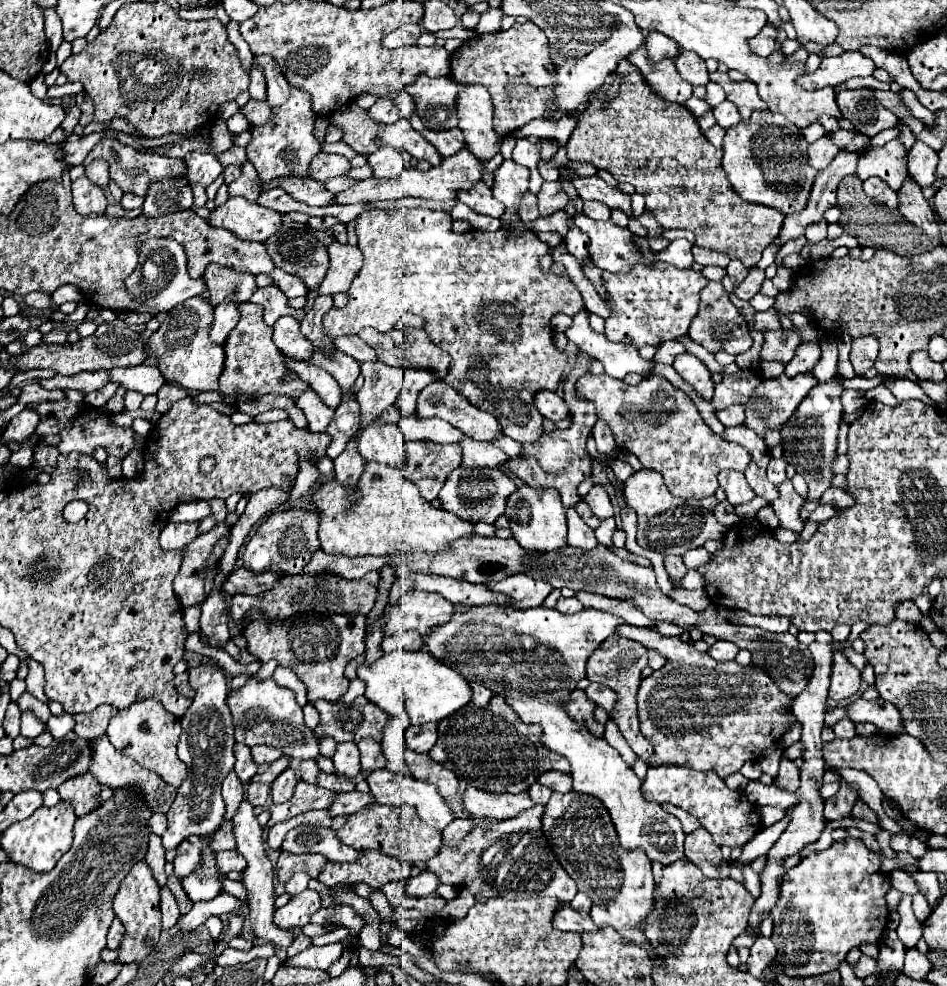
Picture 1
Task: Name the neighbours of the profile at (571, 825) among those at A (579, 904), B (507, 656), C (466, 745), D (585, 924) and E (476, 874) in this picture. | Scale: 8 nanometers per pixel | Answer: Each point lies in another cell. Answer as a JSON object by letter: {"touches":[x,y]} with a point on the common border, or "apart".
{"A":{"touches":[589,897]},"B":{"touches":[614,824]},"C":"apart","D":{"touches":[593,920]},"E":{"touches":[554,853]}}

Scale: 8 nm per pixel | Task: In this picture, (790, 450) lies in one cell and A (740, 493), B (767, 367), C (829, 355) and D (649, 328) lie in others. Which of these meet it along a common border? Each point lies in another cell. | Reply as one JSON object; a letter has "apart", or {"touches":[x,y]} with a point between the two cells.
{"A":"apart","B":"apart","C":{"touches":[828,379]},"D":"apart"}

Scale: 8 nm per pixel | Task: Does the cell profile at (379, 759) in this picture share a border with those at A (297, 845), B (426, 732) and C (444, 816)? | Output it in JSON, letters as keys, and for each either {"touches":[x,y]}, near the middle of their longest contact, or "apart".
{"A":"apart","B":"apart","C":{"touches":[375,770]}}

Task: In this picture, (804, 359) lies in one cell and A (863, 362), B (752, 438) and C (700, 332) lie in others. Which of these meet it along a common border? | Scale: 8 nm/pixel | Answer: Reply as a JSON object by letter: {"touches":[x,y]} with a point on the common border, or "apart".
{"A":"apart","B":"apart","C":"apart"}

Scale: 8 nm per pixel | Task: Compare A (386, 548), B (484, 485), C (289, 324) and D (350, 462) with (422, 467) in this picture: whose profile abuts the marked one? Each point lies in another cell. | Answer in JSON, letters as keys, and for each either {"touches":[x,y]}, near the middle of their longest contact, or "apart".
{"A":{"touches":[414,484]},"B":{"touches":[445,480]},"C":"apart","D":"apart"}

